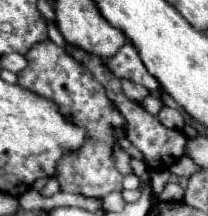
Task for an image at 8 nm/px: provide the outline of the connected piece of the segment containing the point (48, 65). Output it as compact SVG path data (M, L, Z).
M41 41L33 45L27 55L27 67L17 73L19 85L37 93L39 97L51 99L63 117L67 117L73 125L85 129L85 143L77 151L65 153L57 161L55 179L59 181L61 191L77 193L83 197L103 199L115 189L121 189L123 175L115 169L113 161L113 145L117 143L113 131L125 131L125 117L117 111L117 107L105 95L105 87L81 65L77 63L63 47L57 47L53 41Z

